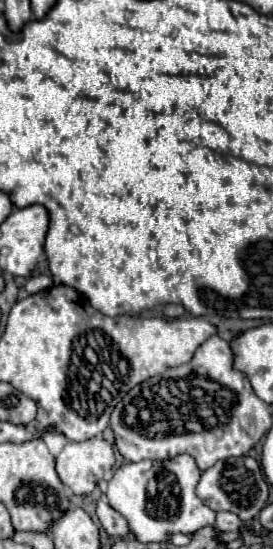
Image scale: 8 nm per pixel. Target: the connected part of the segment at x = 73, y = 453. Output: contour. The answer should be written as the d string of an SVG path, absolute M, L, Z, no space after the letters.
M101 437L67 443L57 455L57 475L71 491L75 491L75 495L91 493L103 473L113 465L113 445Z

